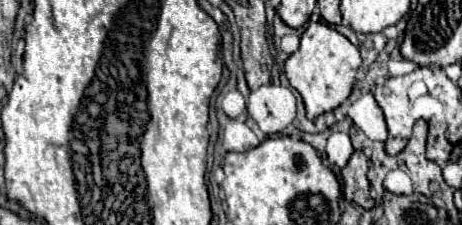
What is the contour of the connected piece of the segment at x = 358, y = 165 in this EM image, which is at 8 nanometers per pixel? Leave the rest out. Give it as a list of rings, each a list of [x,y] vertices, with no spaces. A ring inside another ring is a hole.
[[[354,151],[346,167],[342,169],[344,197],[348,201],[358,203],[364,209],[374,207],[374,199],[370,197],[370,181],[366,177],[368,167],[370,167],[370,159],[362,151]]]

